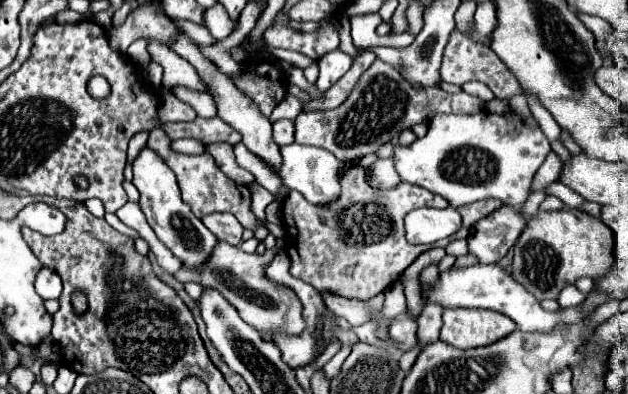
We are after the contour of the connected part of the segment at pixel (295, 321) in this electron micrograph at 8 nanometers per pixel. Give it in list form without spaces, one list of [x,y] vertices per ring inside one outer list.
[[[279,238],[275,248],[267,249],[263,256],[259,256],[259,254],[245,254],[239,246],[217,242],[215,248],[213,248],[213,254],[209,256],[209,260],[205,260],[205,264],[201,268],[183,270],[175,278],[179,282],[183,282],[183,284],[185,282],[197,282],[197,284],[201,284],[205,288],[217,288],[217,292],[221,292],[237,308],[239,316],[256,330],[299,334],[303,330],[301,302],[297,300],[297,296],[289,288],[271,284],[265,278],[265,266],[285,246],[286,240]]]

